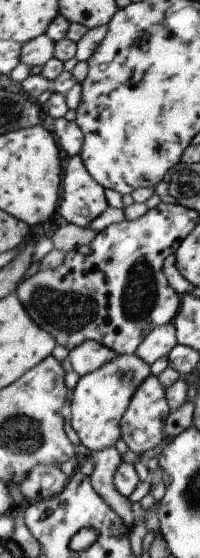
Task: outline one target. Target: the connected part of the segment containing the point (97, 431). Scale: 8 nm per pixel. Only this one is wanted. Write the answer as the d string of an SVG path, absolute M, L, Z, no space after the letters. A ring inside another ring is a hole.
M136 353L121 355L80 379L72 395L70 424L85 447L99 452L111 448L122 439L122 418L135 391L152 375L151 365Z

